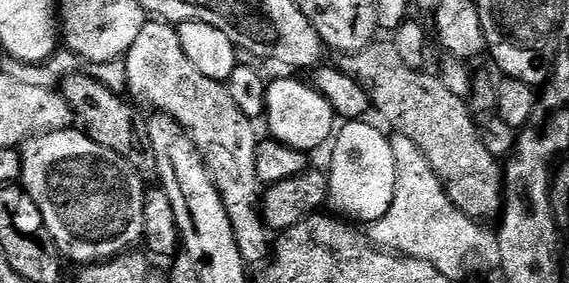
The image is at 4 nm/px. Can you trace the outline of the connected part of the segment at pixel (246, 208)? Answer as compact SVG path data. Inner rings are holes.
M146 23L140 30L140 34L137 35L136 42L132 42L132 46L126 52L125 64L126 84L130 87L131 92L129 95L135 101L143 100L144 103L151 104L154 110L157 110L161 115L172 117L185 130L188 138L196 146L196 150L226 207L226 214L232 224L234 238L238 243L242 259L250 266L258 263L261 265L271 251L272 240L266 237L268 229L260 211L260 185L256 178L255 166L256 146L260 136L259 133L254 133L255 121L246 117L244 110L240 110L240 106L236 106L235 99L232 98L232 94L223 81L208 78L204 74L200 74L200 70L196 70L196 66L192 66L188 54L184 54L184 46L180 46L177 27L171 26L169 23Z

